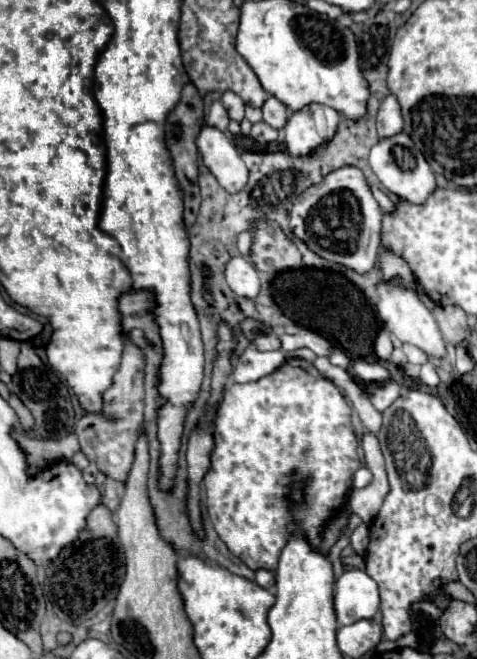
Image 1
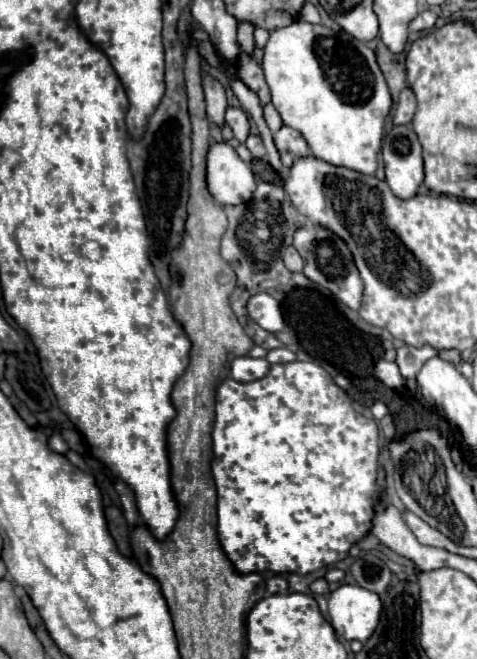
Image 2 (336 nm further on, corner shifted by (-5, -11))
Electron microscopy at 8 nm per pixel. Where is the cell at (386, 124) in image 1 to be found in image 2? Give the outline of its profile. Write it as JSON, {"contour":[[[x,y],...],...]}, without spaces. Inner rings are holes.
{"contour":[[[404,88],[404,92],[400,92],[400,100],[394,112],[394,124],[410,124],[412,116],[416,112],[416,100],[414,100],[414,92],[410,88]]]}

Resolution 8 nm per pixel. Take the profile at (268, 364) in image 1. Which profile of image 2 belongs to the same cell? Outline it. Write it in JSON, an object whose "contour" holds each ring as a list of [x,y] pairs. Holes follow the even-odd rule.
{"contour":[[[240,356],[230,366],[232,378],[244,384],[264,378],[268,370],[270,370],[270,362],[266,358],[250,358],[250,356]]]}

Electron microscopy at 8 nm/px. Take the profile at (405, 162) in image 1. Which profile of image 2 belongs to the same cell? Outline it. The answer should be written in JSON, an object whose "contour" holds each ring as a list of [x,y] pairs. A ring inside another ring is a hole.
{"contour":[[[394,126],[382,144],[386,182],[394,196],[408,200],[418,194],[424,182],[422,148],[416,132],[410,126]]]}

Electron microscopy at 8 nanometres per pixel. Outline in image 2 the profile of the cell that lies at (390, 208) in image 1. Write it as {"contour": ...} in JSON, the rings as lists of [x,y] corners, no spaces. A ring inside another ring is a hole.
{"contour":[[[296,20],[290,26],[270,32],[270,38],[264,46],[262,70],[266,76],[266,84],[272,92],[272,104],[280,114],[282,122],[302,132],[310,146],[310,152],[316,158],[362,174],[376,172],[376,156],[382,144],[384,120],[390,112],[392,98],[386,80],[376,64],[376,56],[364,42],[356,40],[344,30],[334,32],[332,28],[322,24]]]}

